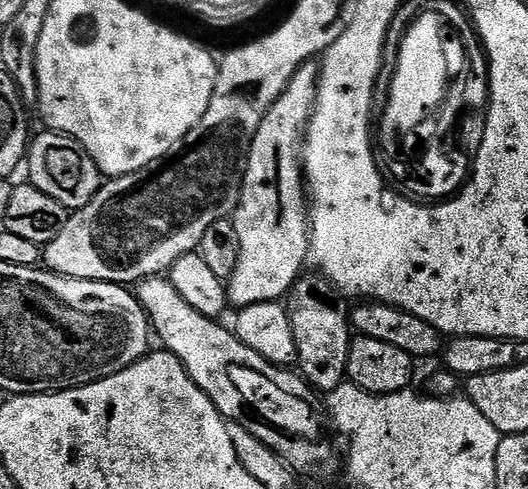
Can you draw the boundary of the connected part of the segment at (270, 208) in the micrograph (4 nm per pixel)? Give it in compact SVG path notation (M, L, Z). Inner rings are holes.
M310 63L299 67L283 95L263 115L251 143L241 199L232 214L239 231L239 263L227 279L228 304L246 309L255 303L280 302L302 276L309 256L309 207L303 172L305 126L313 116L319 69Z

